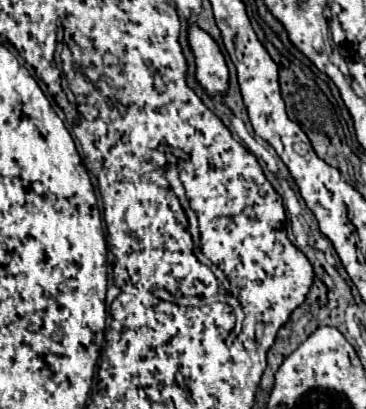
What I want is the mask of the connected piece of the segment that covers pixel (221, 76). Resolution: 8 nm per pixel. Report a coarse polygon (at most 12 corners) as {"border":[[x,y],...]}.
{"border":[[190,24],[196,78],[210,96],[224,94],[228,68],[216,42]]}

